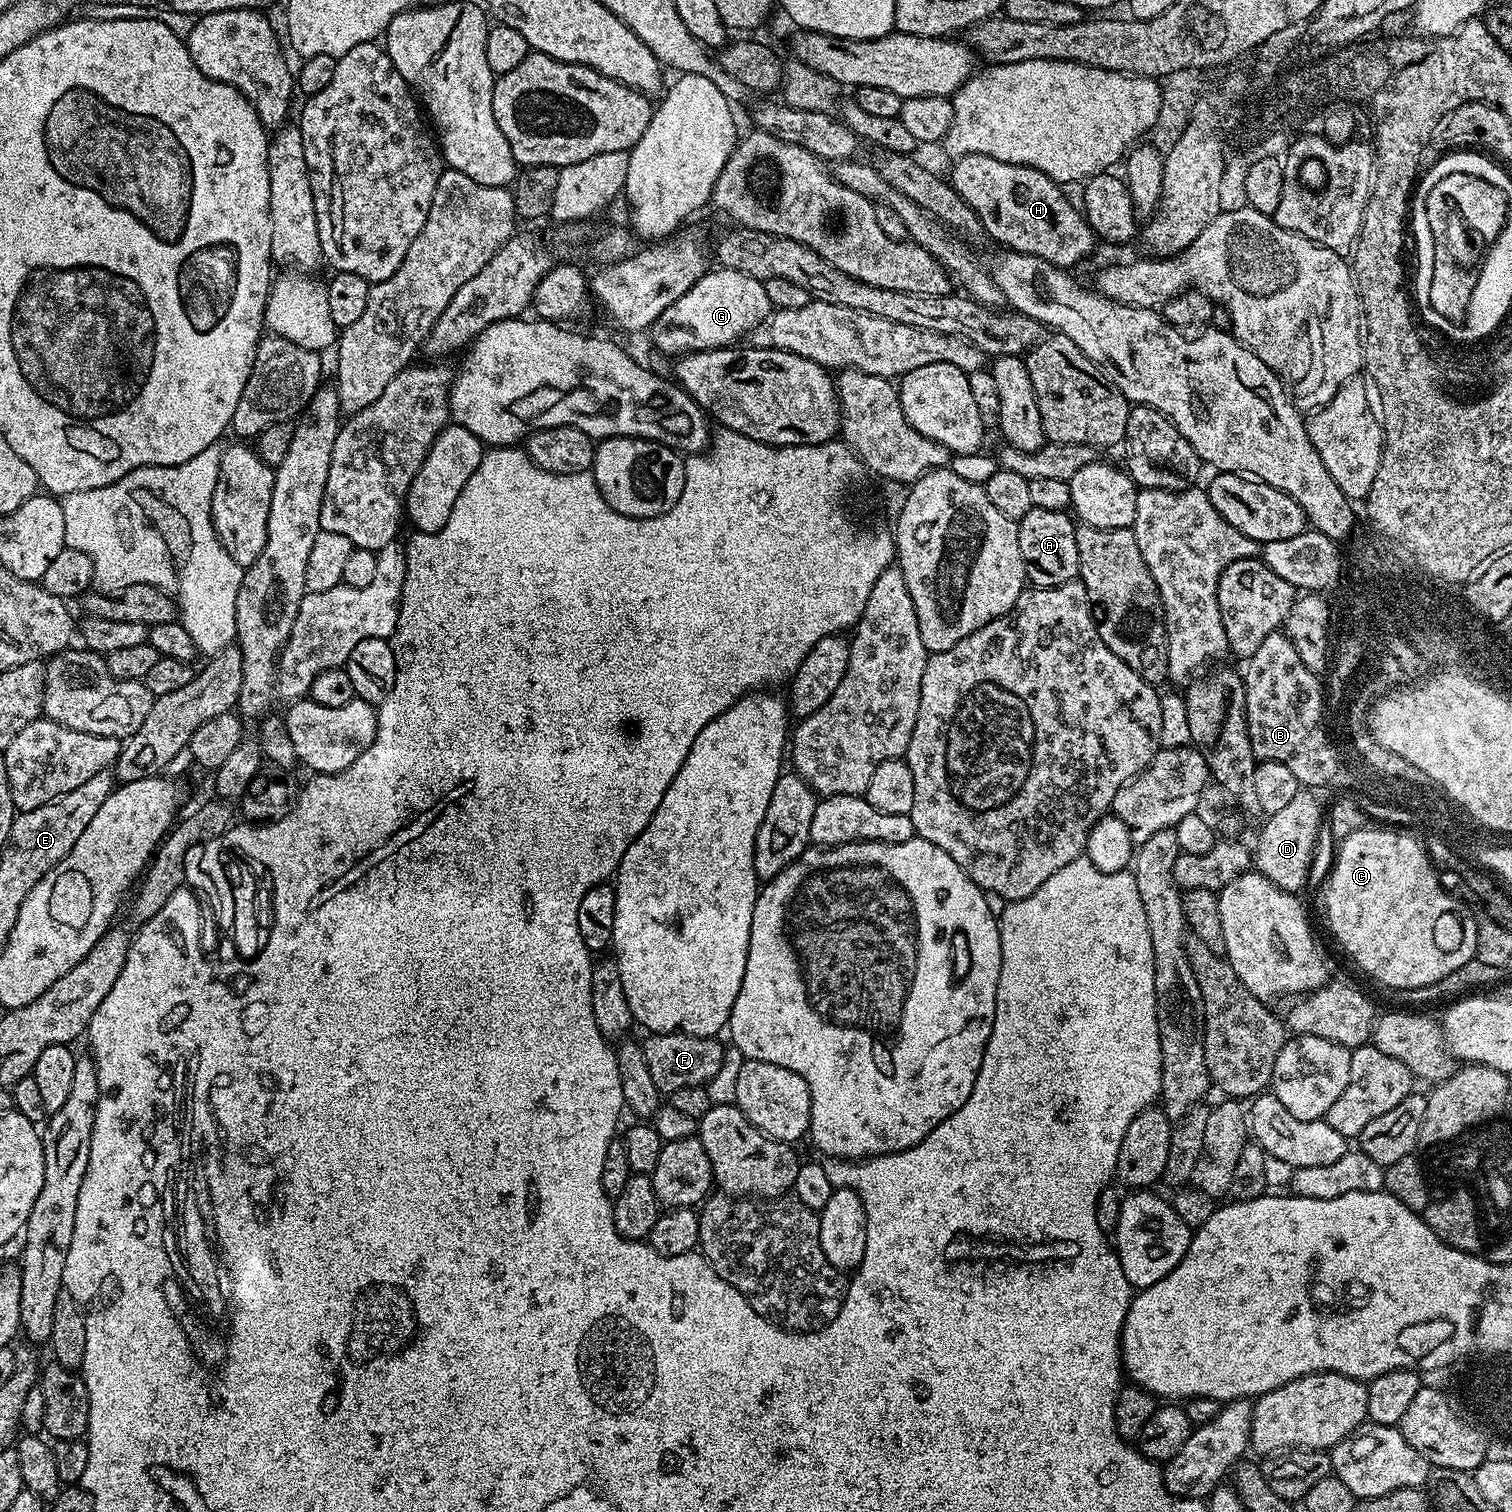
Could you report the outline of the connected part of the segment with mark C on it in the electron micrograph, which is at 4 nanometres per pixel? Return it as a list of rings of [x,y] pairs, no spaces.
[[[1367,826],[1339,841],[1336,861],[1332,864],[1332,873],[1328,876],[1328,885],[1324,888],[1324,908],[1328,911],[1328,924],[1336,935],[1336,940],[1348,951],[1348,956],[1368,976],[1373,976],[1384,988],[1417,988],[1430,986],[1430,982],[1438,982],[1438,978],[1446,978],[1446,974],[1458,970],[1458,966],[1466,966],[1476,955],[1476,916],[1468,913],[1446,889],[1440,885],[1436,877],[1437,869],[1421,841],[1400,830],[1387,830],[1382,826]]]

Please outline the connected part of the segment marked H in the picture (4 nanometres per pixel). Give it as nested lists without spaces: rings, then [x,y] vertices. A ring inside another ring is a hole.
[[[966,154],[955,161],[950,175],[950,183],[957,194],[975,210],[980,220],[980,227],[989,232],[1005,249],[1022,254],[1034,254],[1046,262],[1065,270],[1075,269],[1079,260],[1084,260],[1098,244],[1098,237],[1088,221],[1084,219],[1081,209],[1068,201],[1063,187],[1050,179],[1042,170],[1002,162],[998,158],[990,158],[986,154]]]

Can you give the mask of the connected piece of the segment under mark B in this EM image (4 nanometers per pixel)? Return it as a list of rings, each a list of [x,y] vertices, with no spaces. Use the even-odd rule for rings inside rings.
[[[1280,630],[1270,633],[1245,664],[1248,664],[1242,669],[1245,724],[1257,761],[1282,762],[1308,790],[1331,785],[1338,770],[1338,758],[1337,749],[1328,745],[1328,732],[1324,729],[1326,695],[1321,677],[1302,663]]]

